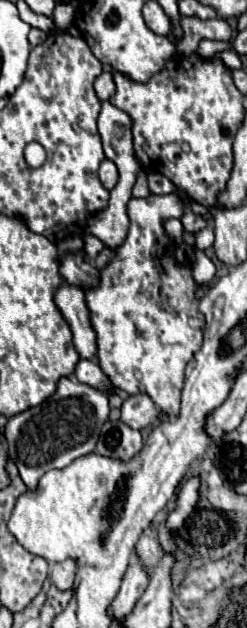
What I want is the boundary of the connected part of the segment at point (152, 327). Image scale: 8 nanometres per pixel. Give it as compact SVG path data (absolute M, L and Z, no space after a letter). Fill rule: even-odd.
M178 194L146 198L130 198L128 218L130 230L124 244L114 252L112 262L102 270L100 286L86 290L86 304L92 314L92 326L98 336L98 362L112 384L128 394L148 394L152 402L166 414L176 416L180 412L180 390L184 382L184 368L202 344L204 316L198 312L198 302L206 294L208 286L196 288L192 280L192 270L188 266L176 264L174 244L166 236L162 222L168 218L178 218L186 210L186 202Z

